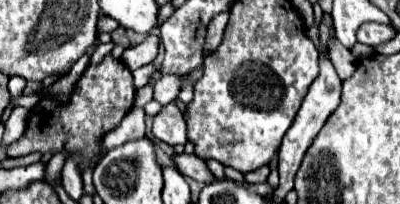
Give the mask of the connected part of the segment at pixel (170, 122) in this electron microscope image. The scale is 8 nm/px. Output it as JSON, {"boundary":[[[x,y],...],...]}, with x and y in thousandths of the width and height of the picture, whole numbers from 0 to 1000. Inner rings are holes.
{"boundary":[[[438,505],[413,515],[383,574],[383,662],[388,662],[388,681],[403,681],[428,721],[443,701],[453,701],[453,711],[468,701],[468,613]]]}

